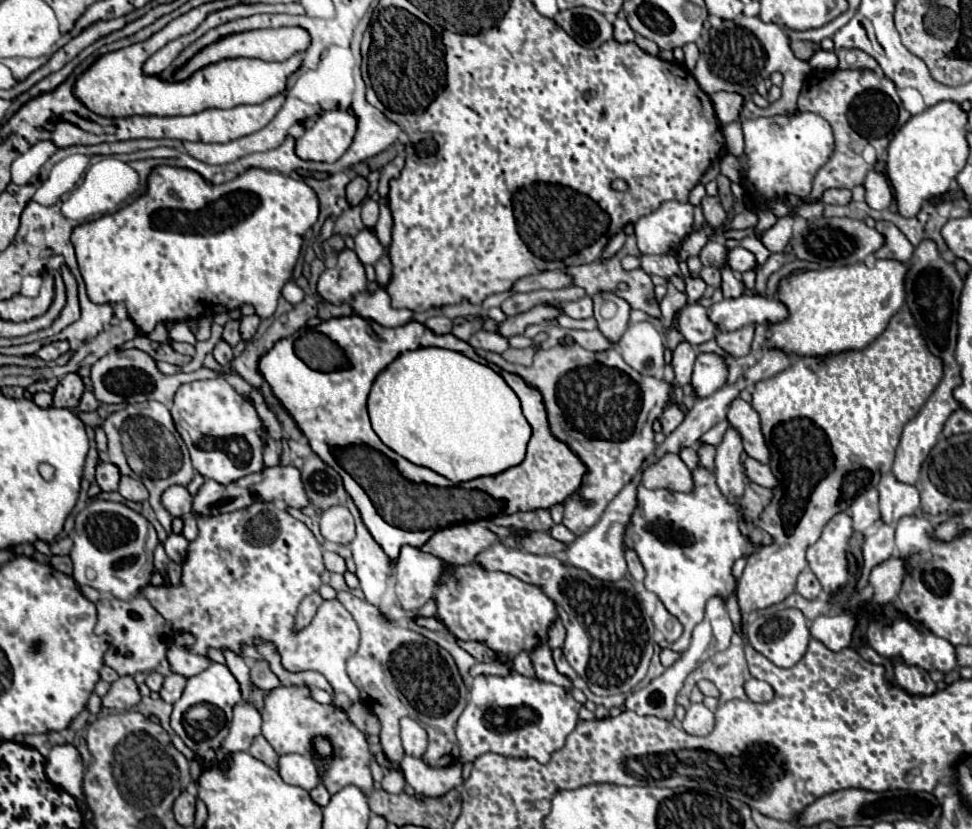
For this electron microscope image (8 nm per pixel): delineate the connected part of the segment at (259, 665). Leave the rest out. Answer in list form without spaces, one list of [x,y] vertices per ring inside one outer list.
[[[257,661],[251,667],[251,681],[253,681],[253,685],[257,685],[261,689],[275,689],[275,687],[281,685],[279,679],[269,669],[269,663],[267,661]]]

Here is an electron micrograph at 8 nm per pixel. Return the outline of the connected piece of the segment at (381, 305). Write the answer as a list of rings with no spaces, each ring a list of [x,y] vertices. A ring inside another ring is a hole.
[[[377,289],[373,293],[357,293],[357,297],[353,297],[349,301],[351,309],[355,315],[363,317],[363,319],[371,319],[383,327],[397,327],[397,325],[405,325],[407,321],[413,319],[413,311],[409,309],[393,309],[391,307],[391,297],[385,289]]]

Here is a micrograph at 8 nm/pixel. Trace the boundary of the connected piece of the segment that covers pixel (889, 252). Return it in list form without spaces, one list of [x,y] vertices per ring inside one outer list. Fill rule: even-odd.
[[[877,221],[875,229],[885,237],[883,247],[879,251],[875,251],[877,259],[895,259],[895,261],[901,261],[901,263],[907,263],[911,259],[915,249],[893,223]]]

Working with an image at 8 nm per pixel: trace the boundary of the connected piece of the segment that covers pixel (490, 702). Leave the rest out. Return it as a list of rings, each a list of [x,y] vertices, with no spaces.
[[[519,673],[507,677],[475,677],[471,699],[457,721],[457,739],[461,761],[469,763],[483,753],[501,753],[507,757],[535,757],[539,763],[549,761],[551,753],[565,745],[567,735],[575,729],[581,703],[563,687],[529,679]]]

